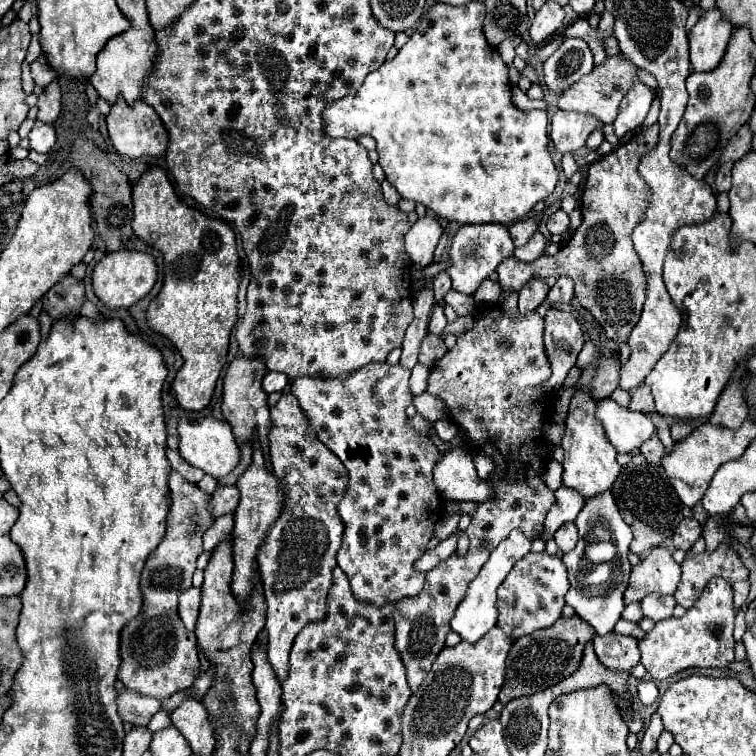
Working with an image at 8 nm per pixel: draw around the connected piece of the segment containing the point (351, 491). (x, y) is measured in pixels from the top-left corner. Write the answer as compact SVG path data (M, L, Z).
M381 362L367 364L343 380L305 376L291 382L291 392L299 400L299 406L305 418L309 418L317 438L337 454L349 472L347 494L337 508L345 524L337 564L347 574L355 598L373 606L399 602L401 598L417 596L421 592L421 586L425 586L425 574L417 572L413 562L425 554L427 542L433 538L435 524L445 514L443 498L433 486L433 466L437 466L441 452L427 438L417 438L417 434L407 426L405 408L413 400L409 392L409 376L411 372L399 364L389 366L387 362Z

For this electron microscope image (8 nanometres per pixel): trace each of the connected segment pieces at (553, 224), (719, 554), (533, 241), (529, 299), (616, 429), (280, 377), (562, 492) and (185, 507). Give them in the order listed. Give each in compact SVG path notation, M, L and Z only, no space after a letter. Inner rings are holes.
M557 210L555 214L549 216L549 222L547 222L547 228L551 234L567 234L569 232L569 216L563 212L563 210Z
M721 544L713 552L707 550L701 554L687 552L681 568L683 578L675 590L675 600L683 608L691 608L699 598L701 590L715 576L721 576L729 582L749 578L749 570L745 570L741 556L729 544Z
M537 232L525 245L515 248L515 256L521 262L533 262L533 260L537 260L543 254L546 244L547 240L545 237L540 232Z
M533 278L531 282L527 282L527 286L519 292L519 312L527 314L527 312L535 312L539 308L539 304L547 298L549 286L543 280Z
M611 398L597 402L597 418L605 428L609 442L621 454L641 448L643 442L655 434L655 426L647 414L621 408L611 402Z
M267 372L265 378L263 378L263 390L267 394L281 392L281 390L287 388L287 384L289 384L289 378L285 374L281 374L281 372Z
M561 486L555 492L555 498L557 500L545 518L547 538L553 538L553 532L565 522L573 522L585 504L581 502L581 494L573 494L573 490L565 490L565 486Z
M167 450L167 460L175 470L169 476L173 504L167 516L167 532L159 546L149 554L141 574L143 608L121 630L121 666L117 674L125 688L139 692L143 696L153 696L157 700L165 700L175 692L191 688L195 678L199 676L201 664L197 656L197 640L193 632L185 630L177 614L177 598L181 592L191 588L195 560L203 552L203 548L199 548L197 544L201 544L203 532L213 522L211 512L207 508L211 496L195 486L205 474L199 468L187 464L177 450ZM181 474L184 478L181 478ZM185 479L189 482L185 482ZM143 580L147 580L147 584L143 584Z

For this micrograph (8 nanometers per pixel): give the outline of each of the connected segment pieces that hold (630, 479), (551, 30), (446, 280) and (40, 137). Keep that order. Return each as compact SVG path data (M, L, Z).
M641 464L631 472L621 472L611 490L613 490L613 496L617 500L623 520L633 530L633 536L635 536L631 542L633 554L645 554L651 548L667 542L673 536L673 530L683 520L683 512L681 512L683 504L677 498L671 482L661 466Z
M545 2L543 8L535 14L533 24L529 28L533 44L541 44L551 34L555 34L563 26L563 18L565 18L565 12L563 12L561 4L557 4L557 2Z
M441 272L435 276L433 290L435 290L435 300L443 300L443 296L451 290L451 278L447 272Z
M35 120L35 126L29 132L29 144L31 144L31 150L35 150L35 152L49 152L55 144L53 124L45 124L41 120Z

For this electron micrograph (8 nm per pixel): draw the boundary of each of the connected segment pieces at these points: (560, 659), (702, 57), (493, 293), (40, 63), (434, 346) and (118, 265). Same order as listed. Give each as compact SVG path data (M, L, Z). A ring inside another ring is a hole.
M579 616L559 618L551 628L537 630L533 634L517 638L507 656L507 676L499 700L507 704L513 698L535 694L537 690L555 686L555 682L561 682L563 678L571 676L581 666L583 650L593 638L595 638L593 626L589 626Z
M717 8L707 10L699 16L689 36L691 46L691 66L695 72L715 70L729 46L735 26L721 16Z
M485 280L477 292L473 294L475 298L475 304L497 304L497 300L501 298L501 286L499 282L491 282L491 280Z
M41 54L35 62L31 62L31 74L33 74L33 80L37 86L45 88L51 80L55 80L59 74L47 64L47 56Z
M427 334L421 342L421 350L419 350L419 364L431 368L437 360L443 358L443 354L447 352L443 340L439 336L433 336L433 334Z
M119 250L103 256L93 268L93 292L111 310L129 308L145 298L157 282L157 264L151 254Z

